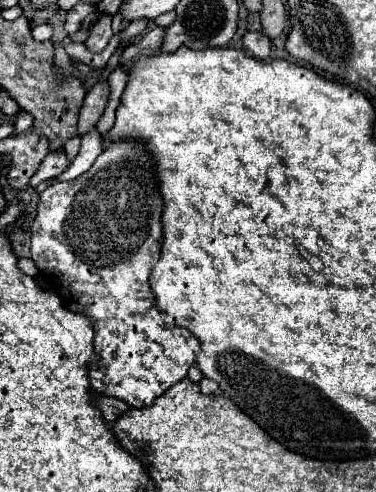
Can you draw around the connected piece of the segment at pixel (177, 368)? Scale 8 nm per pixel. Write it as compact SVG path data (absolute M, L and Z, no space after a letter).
M118 140L104 148L92 168L70 182L56 182L40 194L38 212L32 222L32 260L42 280L62 298L72 312L88 314L94 326L94 352L98 362L90 366L92 388L98 394L120 398L132 408L144 408L162 396L170 386L186 378L188 368L196 360L200 342L190 330L176 326L156 306L148 276L162 250L162 208L164 200L158 188L156 162L140 144Z

